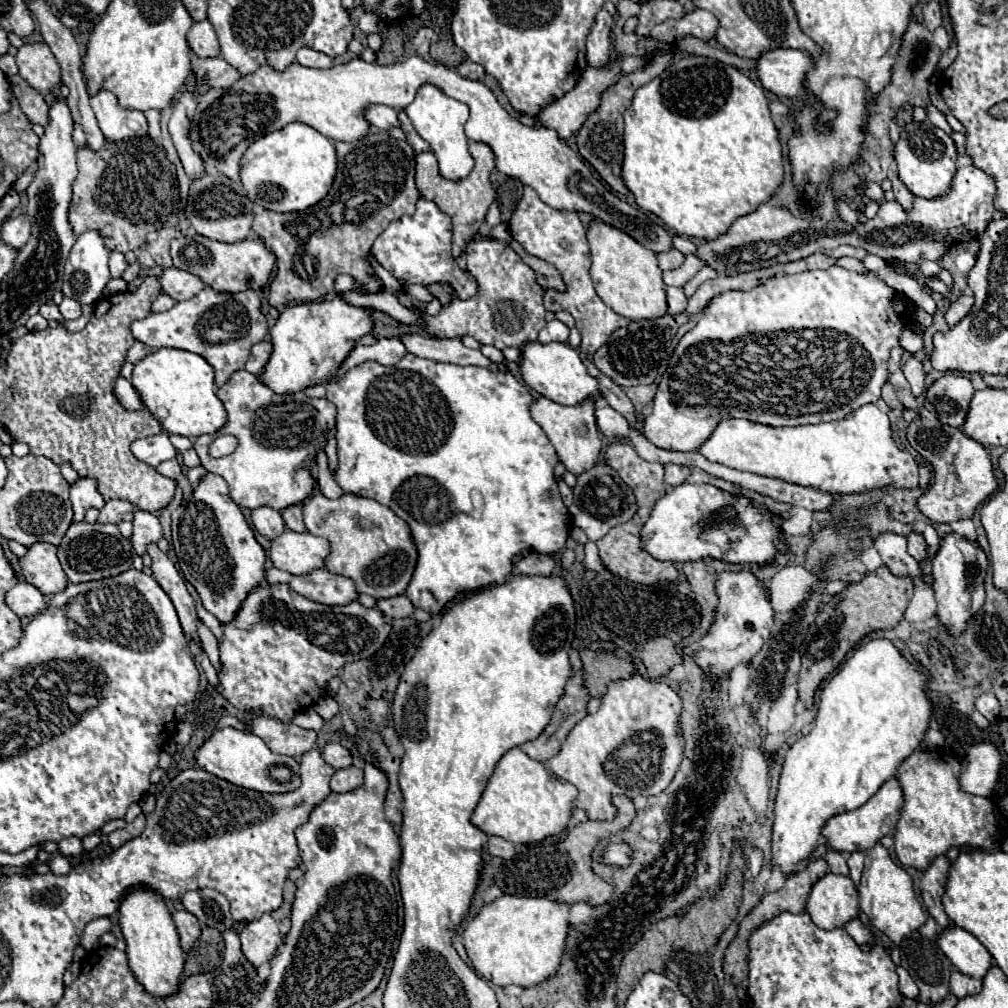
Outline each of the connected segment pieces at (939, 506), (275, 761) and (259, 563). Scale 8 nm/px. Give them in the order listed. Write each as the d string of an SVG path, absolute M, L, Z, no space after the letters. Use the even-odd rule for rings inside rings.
M918 416L908 424L906 440L932 466L934 472L934 482L916 500L916 508L932 522L948 524L954 520L972 518L976 506L980 506L996 490L998 484L992 474L992 462L986 448L966 438L960 428L940 424L936 418L928 420Z
M220 728L214 734L210 734L206 742L194 752L194 758L202 770L248 790L276 794L276 792L290 792L300 786L296 758L272 754L256 734L242 732L238 728Z
M206 472L200 478L184 516L172 522L172 540L186 580L198 590L204 608L220 622L228 622L244 594L264 580L266 552L248 528L242 510L232 502L226 480L218 474Z

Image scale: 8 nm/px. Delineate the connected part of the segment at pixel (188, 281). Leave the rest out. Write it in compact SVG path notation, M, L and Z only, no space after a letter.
M174 266L166 268L158 280L160 280L160 292L172 296L174 300L188 300L204 288L200 278L184 272L184 270L178 270Z

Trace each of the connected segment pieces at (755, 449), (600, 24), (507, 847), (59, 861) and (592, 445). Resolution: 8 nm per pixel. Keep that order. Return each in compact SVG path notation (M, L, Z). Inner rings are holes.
M866 404L852 418L794 428L772 428L748 420L726 418L696 450L710 462L728 468L782 478L800 486L814 486L830 494L868 492L876 486L916 488L918 466L908 452L898 450L890 434L888 414L876 404Z
M598 10L594 16L594 24L586 36L586 58L596 68L604 66L608 60L612 26L614 26L614 18L606 10Z
M490 836L488 842L486 842L486 852L490 856L498 856L498 858L512 858L514 856L514 844L512 842L506 842L504 838L498 838L498 836Z
M54 854L50 860L48 860L48 866L54 874L66 874L70 870L70 862L62 856L62 854Z
M542 396L530 404L530 414L534 422L546 432L548 440L556 448L556 454L560 456L560 462L576 476L588 470L588 466L594 466L602 448L600 430L596 426L596 416L594 416L594 404L596 404L594 396L588 396L582 404L576 406L560 406Z

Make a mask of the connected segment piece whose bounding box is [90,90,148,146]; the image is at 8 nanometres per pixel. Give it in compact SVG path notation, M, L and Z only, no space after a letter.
M100 90L90 98L90 106L98 118L98 126L106 142L118 146L122 142L134 142L148 138L148 120L138 110L124 110L116 106L116 96Z

